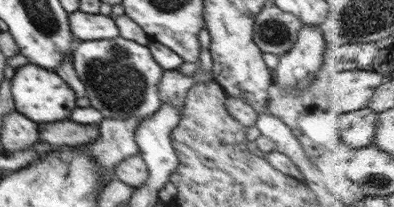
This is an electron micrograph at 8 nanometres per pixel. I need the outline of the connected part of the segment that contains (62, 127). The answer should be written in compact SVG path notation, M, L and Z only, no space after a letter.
M71 120L38 125L38 139L52 147L81 146L99 138L99 124L80 125Z

